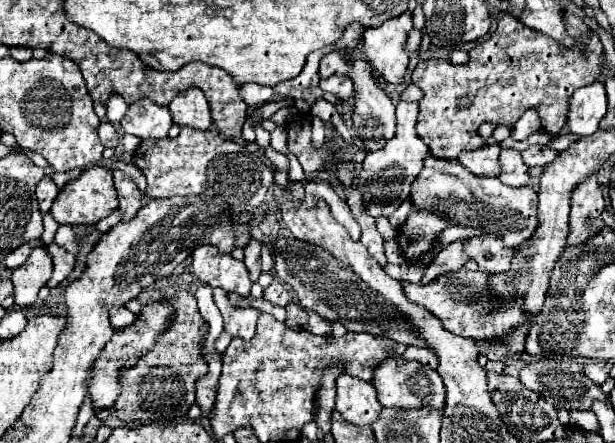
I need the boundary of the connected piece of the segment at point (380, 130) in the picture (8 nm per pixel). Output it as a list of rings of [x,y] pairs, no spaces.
[[[329,53],[323,57],[321,65],[319,65],[319,75],[321,79],[327,79],[331,75],[349,75],[355,79],[357,85],[357,93],[355,93],[355,113],[353,113],[353,125],[357,129],[357,137],[361,141],[387,141],[395,135],[395,105],[391,103],[389,95],[377,85],[377,81],[371,77],[371,67],[365,61],[355,61],[355,63],[347,63],[339,53]]]

